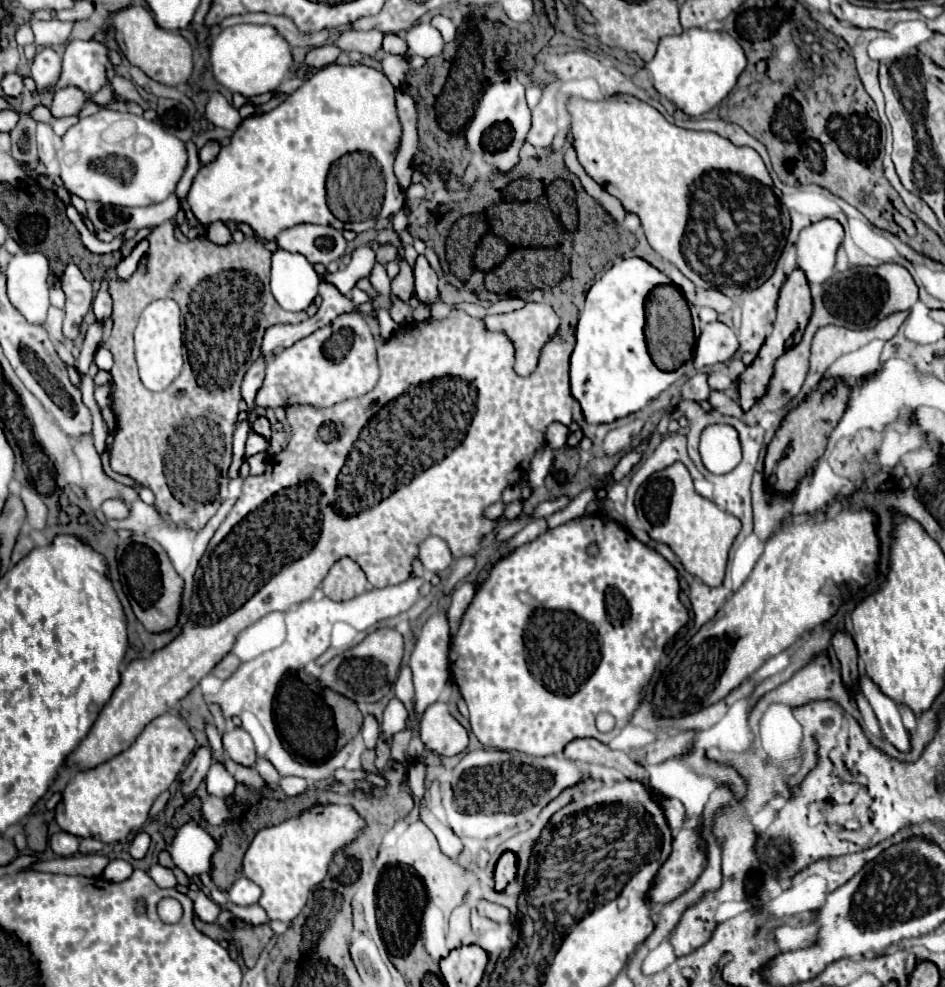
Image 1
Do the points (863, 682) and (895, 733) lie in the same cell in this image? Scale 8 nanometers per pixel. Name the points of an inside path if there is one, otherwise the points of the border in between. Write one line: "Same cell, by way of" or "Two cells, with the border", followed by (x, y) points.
Same cell, by way of (894, 719), (897, 731)

